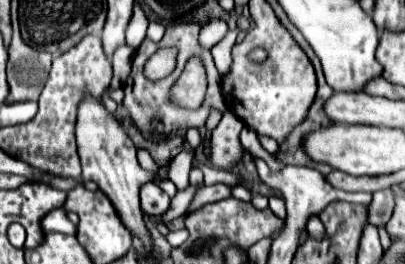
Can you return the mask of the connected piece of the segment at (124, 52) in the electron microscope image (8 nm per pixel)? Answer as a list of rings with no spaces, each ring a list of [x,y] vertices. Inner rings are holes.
[[[126,43],[120,45],[114,55],[112,55],[112,69],[114,69],[114,75],[112,75],[112,81],[110,81],[110,87],[106,93],[122,87],[130,75],[130,67],[132,67],[132,55],[134,55],[134,49],[128,47]]]

